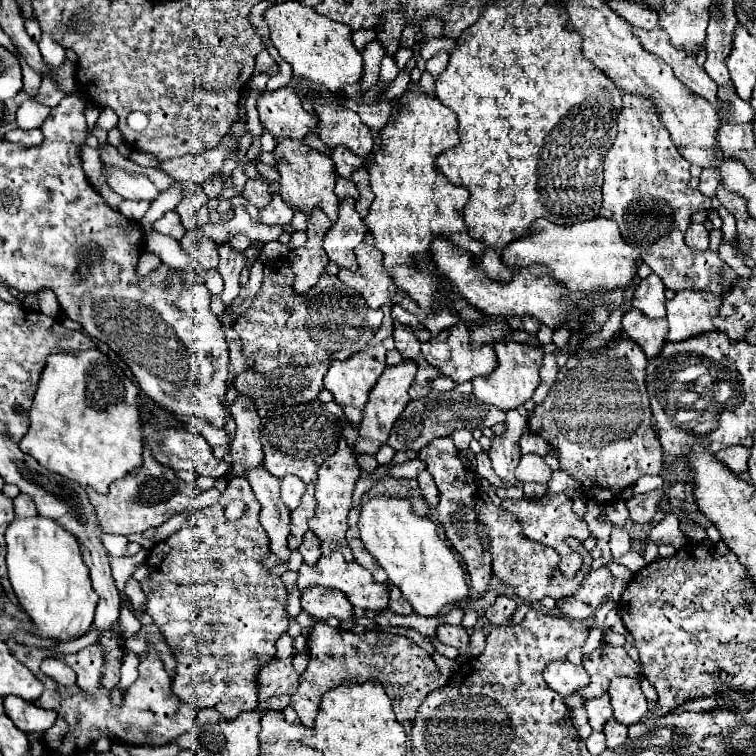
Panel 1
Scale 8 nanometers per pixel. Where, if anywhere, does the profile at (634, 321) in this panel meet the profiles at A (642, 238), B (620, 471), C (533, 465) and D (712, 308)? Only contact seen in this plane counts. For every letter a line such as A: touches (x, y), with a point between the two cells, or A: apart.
A: apart
B: touches (635, 343)
C: apart
D: touches (668, 328)

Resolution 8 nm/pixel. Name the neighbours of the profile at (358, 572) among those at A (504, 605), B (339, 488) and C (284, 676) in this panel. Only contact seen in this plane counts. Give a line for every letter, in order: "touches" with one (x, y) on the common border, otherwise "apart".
A: apart
B: touches (338, 552)
C: apart

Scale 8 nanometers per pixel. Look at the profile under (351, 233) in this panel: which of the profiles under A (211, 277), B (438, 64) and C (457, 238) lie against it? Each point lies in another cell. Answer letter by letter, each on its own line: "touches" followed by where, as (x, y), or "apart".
A: apart
B: apart
C: touches (366, 224)

